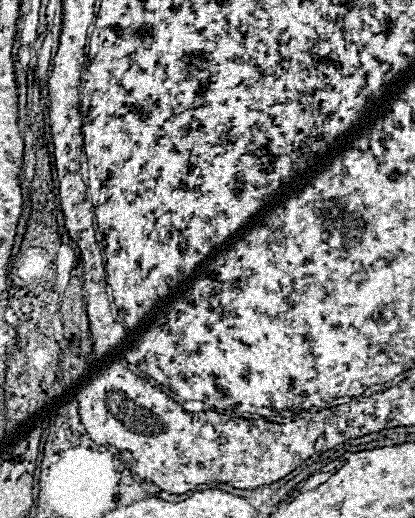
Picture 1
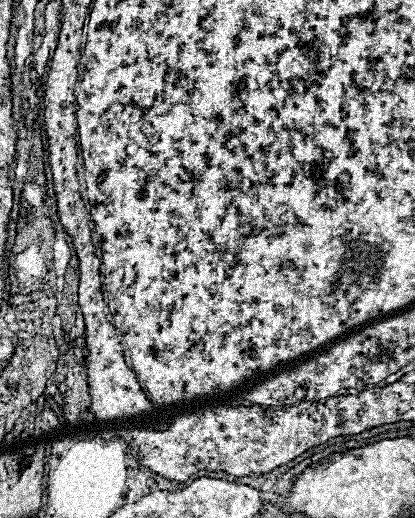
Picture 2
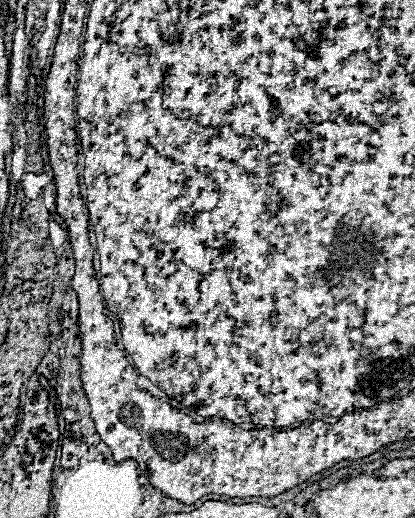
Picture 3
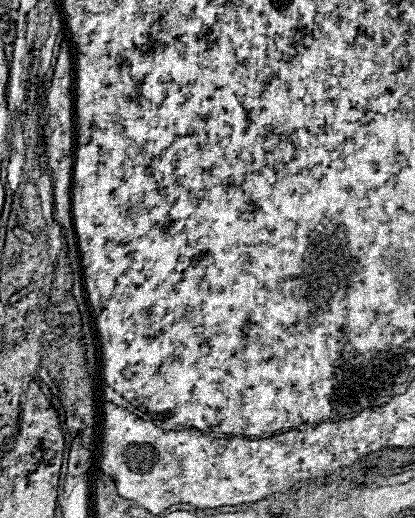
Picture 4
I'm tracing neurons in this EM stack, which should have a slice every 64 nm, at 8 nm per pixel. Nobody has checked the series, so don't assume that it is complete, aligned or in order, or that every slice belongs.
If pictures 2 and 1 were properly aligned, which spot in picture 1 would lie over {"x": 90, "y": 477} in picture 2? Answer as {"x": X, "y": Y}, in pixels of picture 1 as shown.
{"x": 83, "y": 479}

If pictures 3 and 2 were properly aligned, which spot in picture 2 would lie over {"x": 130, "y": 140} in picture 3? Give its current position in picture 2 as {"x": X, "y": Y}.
{"x": 133, "y": 147}

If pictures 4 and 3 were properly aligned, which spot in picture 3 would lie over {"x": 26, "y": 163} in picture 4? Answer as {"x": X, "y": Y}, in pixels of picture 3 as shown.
{"x": 29, "y": 154}

